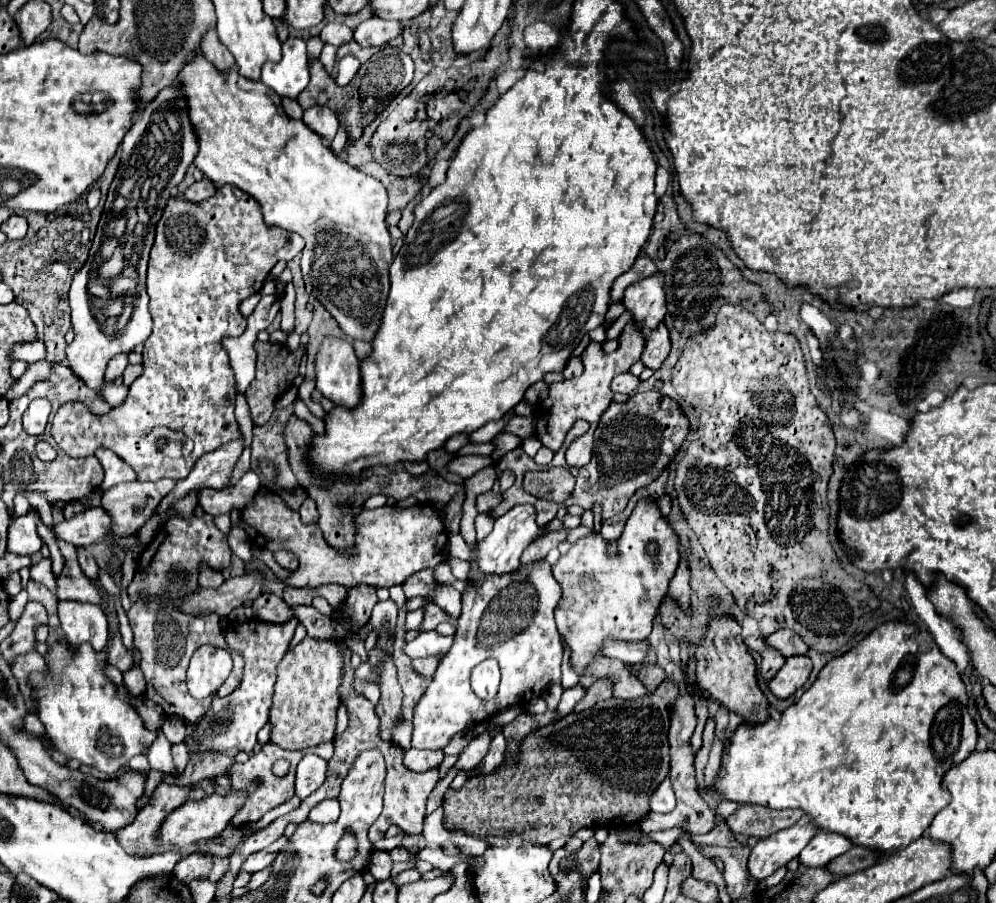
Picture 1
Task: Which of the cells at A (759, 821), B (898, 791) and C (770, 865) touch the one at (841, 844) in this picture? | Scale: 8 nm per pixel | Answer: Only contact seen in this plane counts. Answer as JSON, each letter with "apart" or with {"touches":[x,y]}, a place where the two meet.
{"A":"apart","B":{"touches":[838,833]},"C":{"touches":[806,845]}}

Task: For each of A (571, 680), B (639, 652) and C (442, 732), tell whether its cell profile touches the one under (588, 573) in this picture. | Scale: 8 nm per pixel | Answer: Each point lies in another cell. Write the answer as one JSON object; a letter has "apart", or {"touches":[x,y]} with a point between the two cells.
{"A":{"touches":[569,658]},"B":{"touches":[619,640]},"C":{"touches":[558,602]}}

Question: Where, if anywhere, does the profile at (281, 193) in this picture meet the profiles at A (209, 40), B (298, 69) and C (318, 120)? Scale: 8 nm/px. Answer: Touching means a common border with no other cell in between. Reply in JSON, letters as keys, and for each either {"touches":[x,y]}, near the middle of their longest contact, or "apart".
{"A":{"touches":[215,66]},"B":{"touches":[270,87]},"C":{"touches":[315,131]}}

